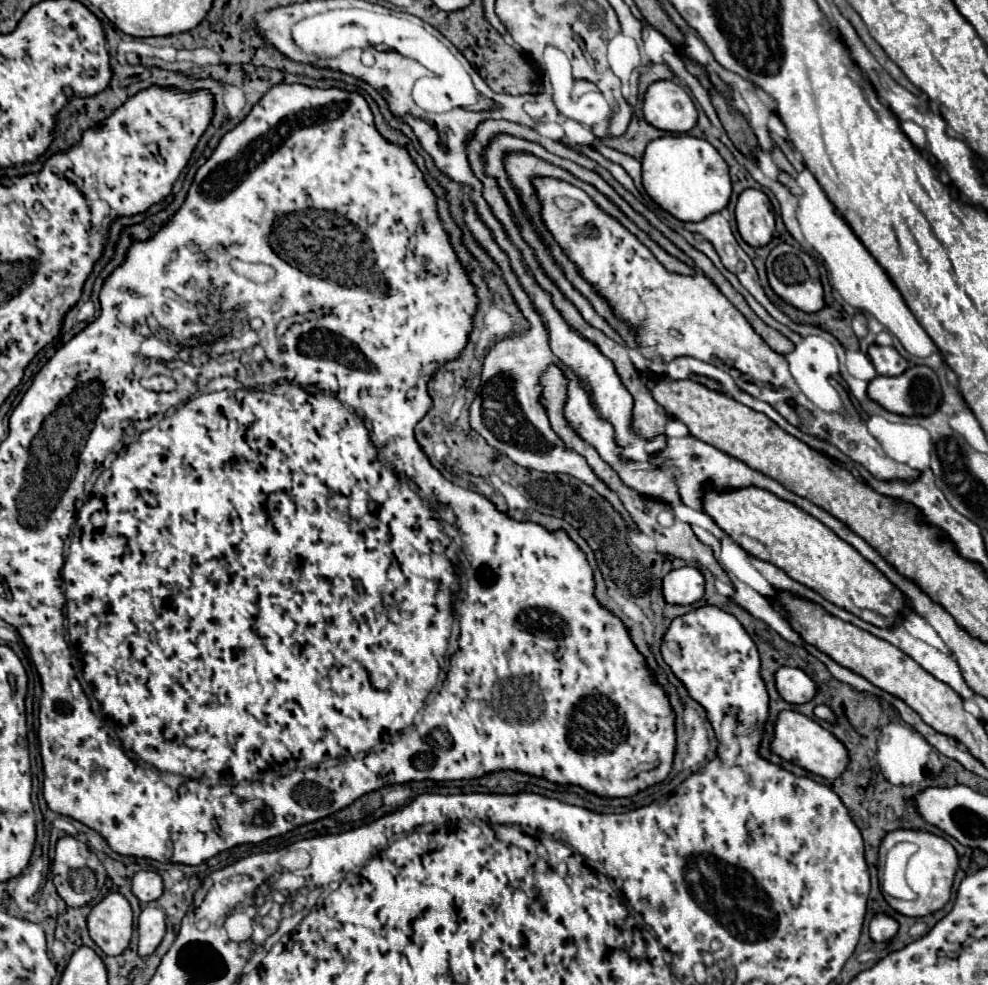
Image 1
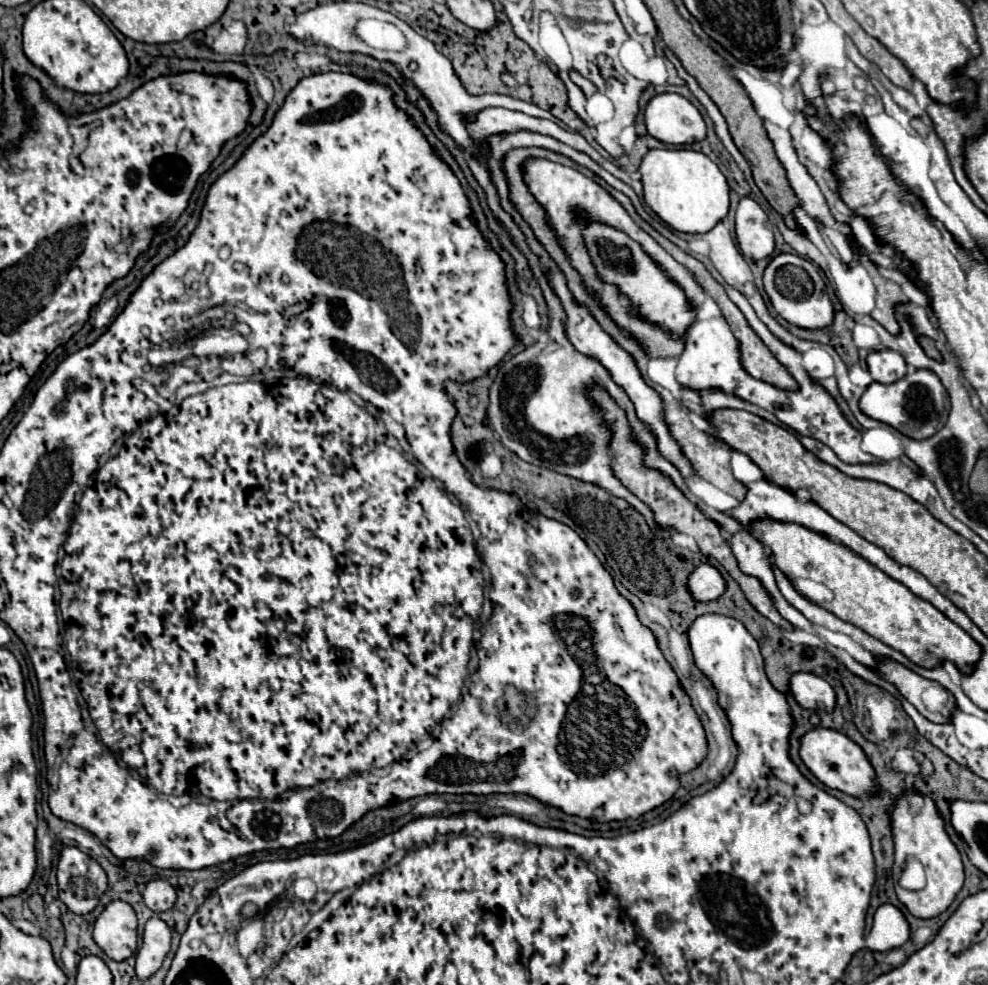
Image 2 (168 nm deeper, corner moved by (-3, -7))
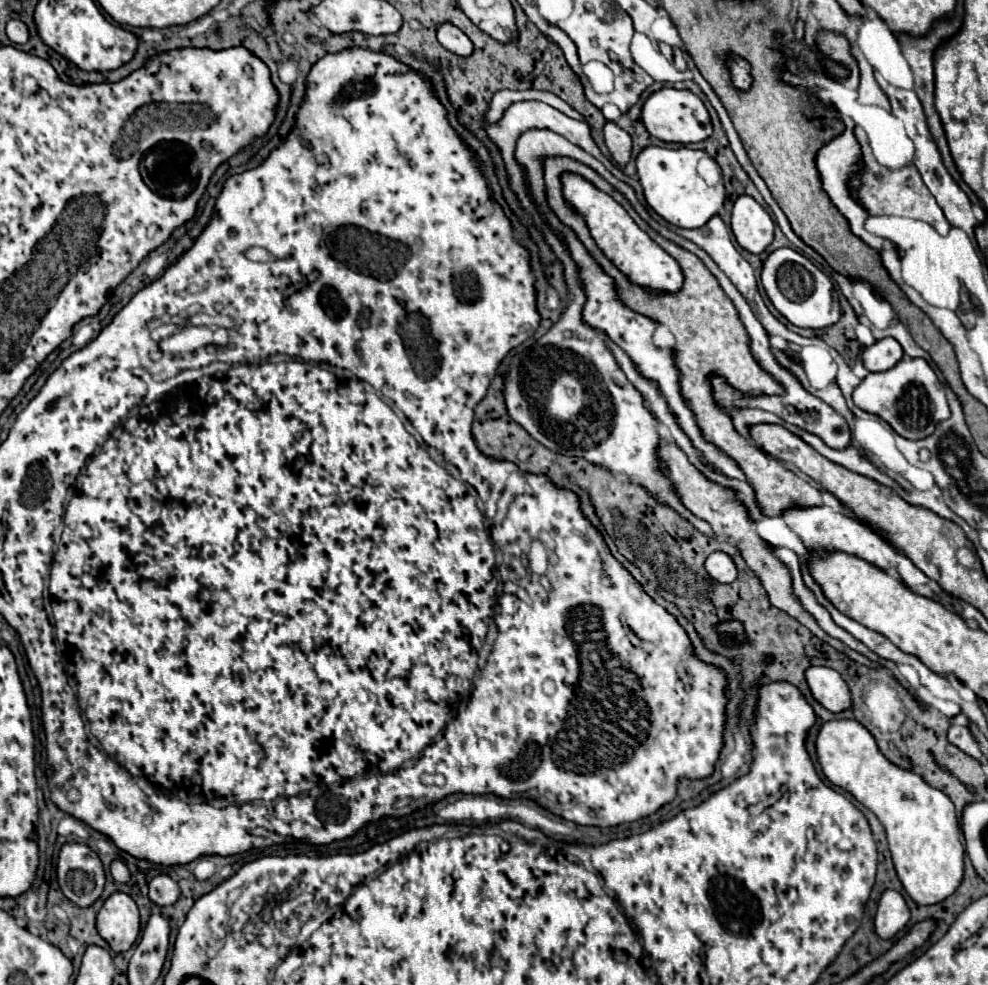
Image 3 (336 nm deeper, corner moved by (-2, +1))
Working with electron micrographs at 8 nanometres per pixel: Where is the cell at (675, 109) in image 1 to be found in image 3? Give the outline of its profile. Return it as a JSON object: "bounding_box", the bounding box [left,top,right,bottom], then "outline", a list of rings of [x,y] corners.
{"bounding_box":[642,88,712,144],"outline":[[[660,88],[654,92],[642,106],[642,122],[646,130],[662,140],[662,142],[672,142],[672,144],[692,144],[692,142],[702,142],[712,134],[712,122],[710,114],[704,106],[704,102],[692,94],[690,90],[676,90],[676,88]]]}

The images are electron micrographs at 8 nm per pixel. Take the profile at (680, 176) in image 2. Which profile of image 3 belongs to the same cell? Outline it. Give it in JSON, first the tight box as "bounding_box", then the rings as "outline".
{"bounding_box":[636,146,726,228],"outline":[[[648,146],[636,158],[638,180],[644,188],[648,206],[658,212],[668,224],[678,228],[700,228],[724,206],[726,190],[724,184],[708,186],[702,176],[696,172],[696,164],[704,158],[706,152],[690,148],[660,148]]]}

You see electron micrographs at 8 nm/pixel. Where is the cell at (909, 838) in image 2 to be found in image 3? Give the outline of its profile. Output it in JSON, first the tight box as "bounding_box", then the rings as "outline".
{"bounding_box":[816,720,965,906],"outline":[[[858,720],[822,724],[816,738],[816,752],[824,776],[834,786],[850,792],[882,822],[898,878],[908,896],[928,906],[954,894],[964,875],[965,848],[950,798],[926,784],[918,774],[892,764]]]}

